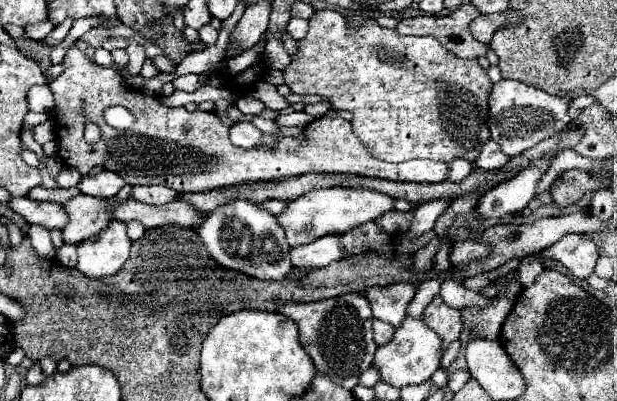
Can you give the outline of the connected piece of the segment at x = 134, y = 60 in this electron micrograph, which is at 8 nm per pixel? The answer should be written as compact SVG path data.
M131 43L129 47L127 47L127 53L129 53L129 67L127 69L123 69L123 67L117 67L117 71L123 75L123 77L127 77L127 75L137 75L139 71L141 71L141 67L143 67L143 61L145 61L145 47L143 45L139 45L139 43Z

